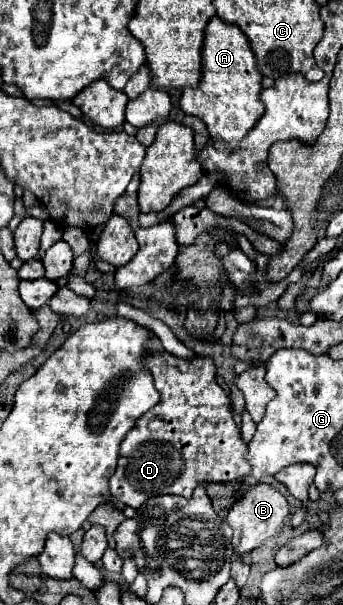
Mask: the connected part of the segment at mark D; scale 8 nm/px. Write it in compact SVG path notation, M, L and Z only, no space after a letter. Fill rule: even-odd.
M153 350L149 352L145 364L153 372L155 388L159 390L161 400L137 420L135 428L121 442L119 464L109 480L111 494L119 498L125 506L139 508L145 500L153 496L177 494L189 498L199 484L241 480L245 472L249 472L249 464L245 464L243 460L247 444L243 442L241 428L235 424L233 414L229 410L229 398L215 380L213 360L201 356L195 356L193 360L183 360L169 352Z

